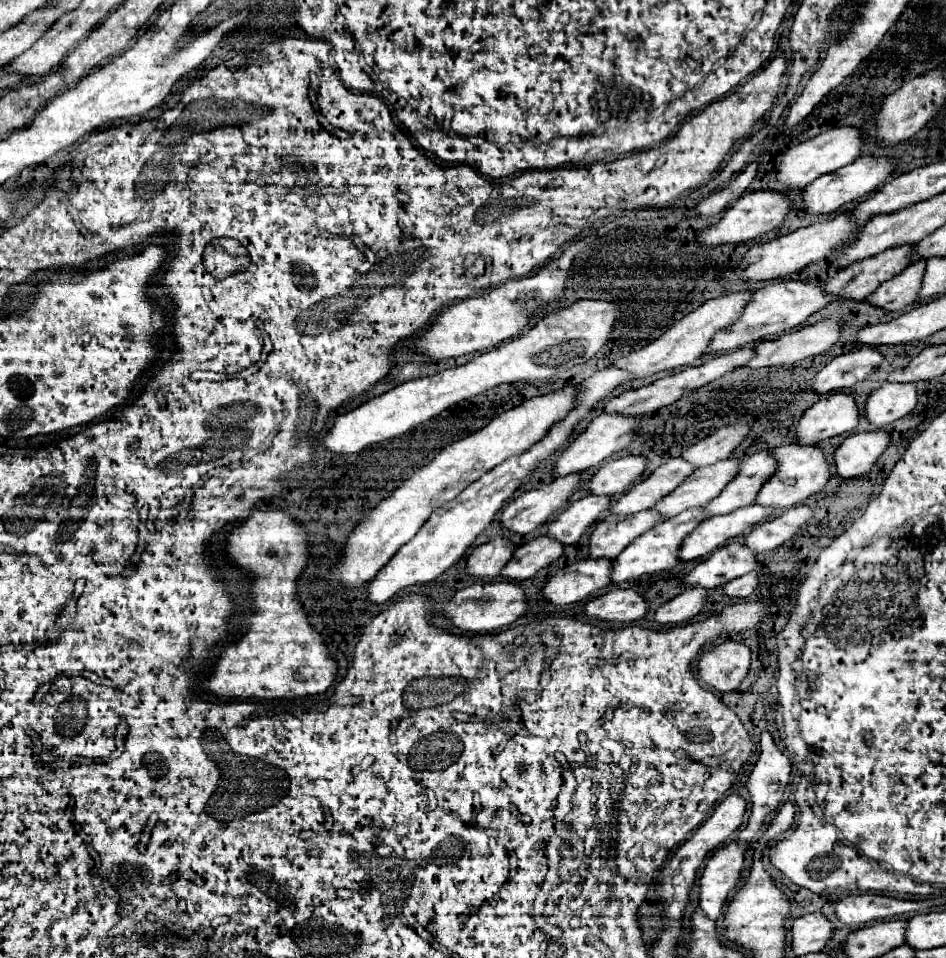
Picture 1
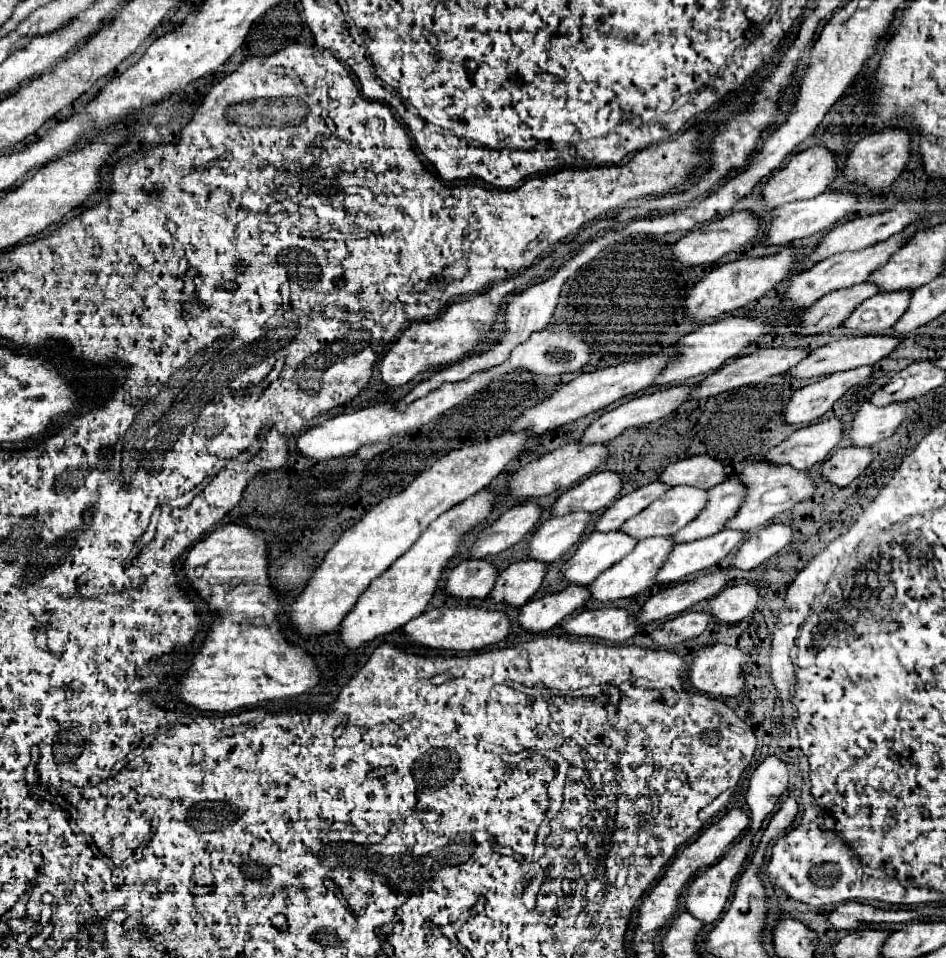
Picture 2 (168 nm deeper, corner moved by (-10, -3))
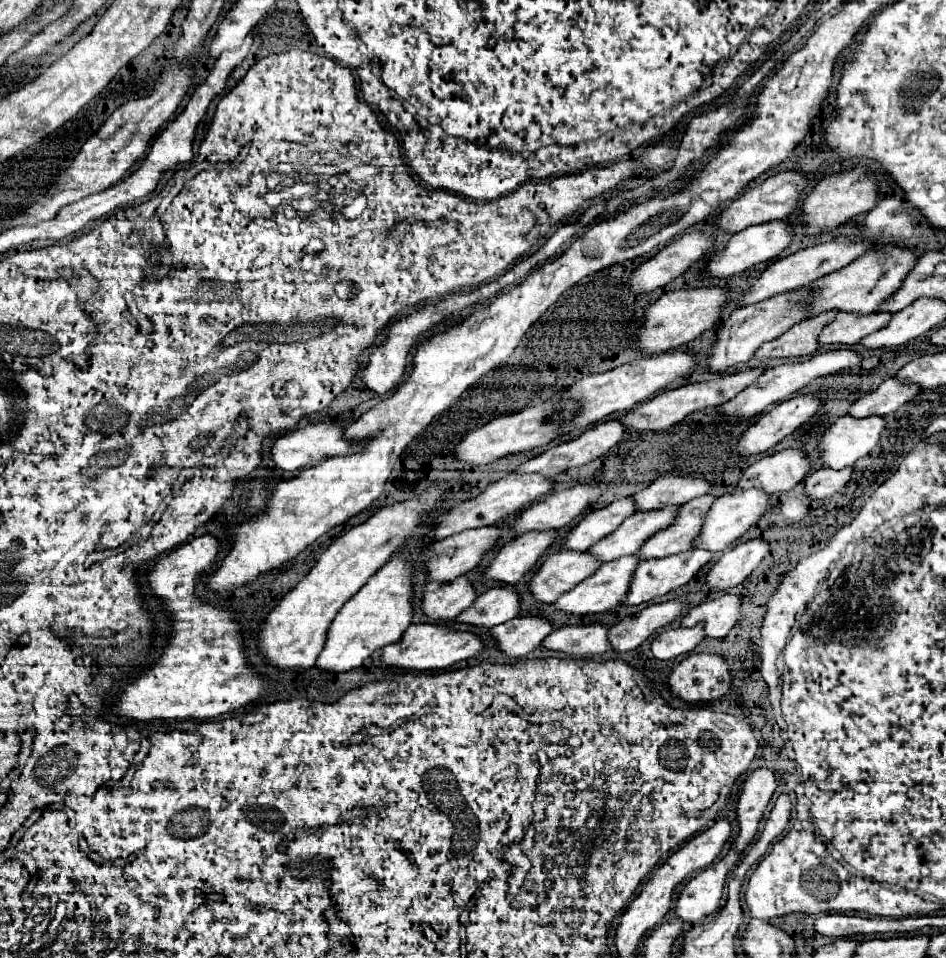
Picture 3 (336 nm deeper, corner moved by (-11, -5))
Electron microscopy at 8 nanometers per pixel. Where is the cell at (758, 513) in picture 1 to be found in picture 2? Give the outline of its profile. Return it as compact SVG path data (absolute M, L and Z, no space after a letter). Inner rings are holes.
M722 530L710 538L702 538L702 542L686 542L682 546L674 546L654 576L654 584L668 586L722 562L740 546L742 538L742 532Z

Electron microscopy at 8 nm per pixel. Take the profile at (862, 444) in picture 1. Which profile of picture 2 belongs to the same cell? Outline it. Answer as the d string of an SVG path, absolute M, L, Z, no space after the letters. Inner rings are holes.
M848 446L848 448L838 450L832 458L828 458L822 464L820 476L826 482L832 482L832 484L844 488L866 470L870 460L872 460L872 450L870 448Z

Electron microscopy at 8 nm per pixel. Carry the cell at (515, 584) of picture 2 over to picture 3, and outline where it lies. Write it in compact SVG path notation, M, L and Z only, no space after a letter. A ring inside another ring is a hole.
M503 584L483 592L475 600L475 604L469 610L465 610L457 620L465 624L493 628L497 624L503 624L519 616L519 610L521 610L519 604L521 604L519 590L511 584Z

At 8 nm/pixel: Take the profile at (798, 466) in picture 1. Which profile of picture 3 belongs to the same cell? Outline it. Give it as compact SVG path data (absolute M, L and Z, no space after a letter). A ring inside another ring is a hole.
M737 488L731 494L725 494L721 498L717 498L705 518L703 530L697 538L697 548L705 548L711 552L723 552L727 550L737 538L741 538L751 526L755 526L767 512L769 512L769 502L771 496L767 496L765 492L759 492L759 488Z

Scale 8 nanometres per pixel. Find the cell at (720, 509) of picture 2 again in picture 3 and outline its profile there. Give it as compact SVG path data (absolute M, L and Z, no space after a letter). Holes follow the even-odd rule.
M713 494L699 496L679 510L679 518L669 528L651 536L639 550L643 560L663 558L679 552L687 552L695 548L695 536L699 536L699 528L703 528L703 516L707 516L707 508L715 502Z

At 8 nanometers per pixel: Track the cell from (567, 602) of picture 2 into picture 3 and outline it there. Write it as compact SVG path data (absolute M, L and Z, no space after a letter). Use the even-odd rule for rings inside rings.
M517 616L491 628L491 634L499 648L511 658L523 658L553 632L551 620L543 616Z

